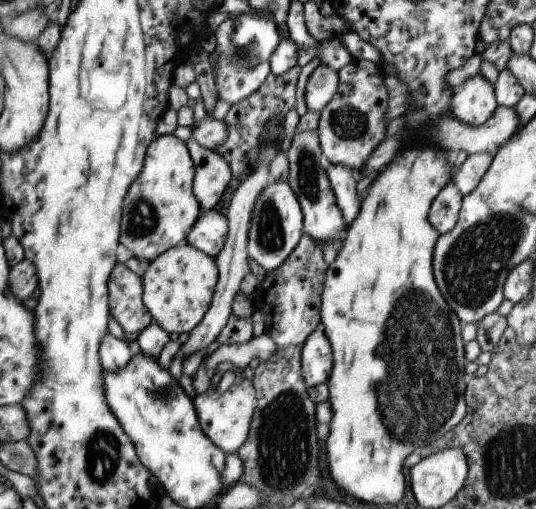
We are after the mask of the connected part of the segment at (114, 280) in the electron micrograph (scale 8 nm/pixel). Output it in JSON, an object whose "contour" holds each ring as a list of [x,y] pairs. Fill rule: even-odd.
{"contour":[[[123,262],[115,263],[109,277],[111,317],[121,325],[126,338],[134,338],[153,322],[142,300],[142,277]]]}

